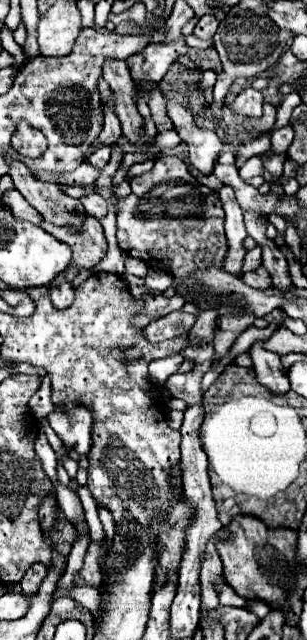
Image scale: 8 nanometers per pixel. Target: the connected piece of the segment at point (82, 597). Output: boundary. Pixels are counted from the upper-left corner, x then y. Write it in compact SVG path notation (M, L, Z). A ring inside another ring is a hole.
M59 587L55 591L55 597L71 597L85 605L91 613L97 611L97 589L91 587Z

